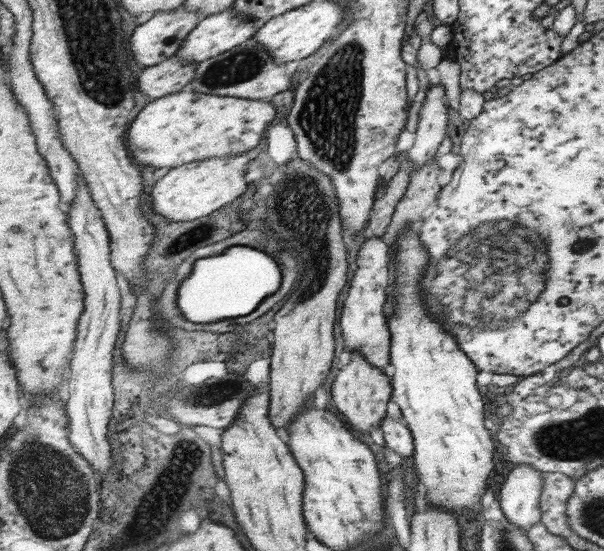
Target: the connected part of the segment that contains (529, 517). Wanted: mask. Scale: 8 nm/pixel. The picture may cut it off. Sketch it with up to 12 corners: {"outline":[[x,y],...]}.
{"outline":[[519,464],[500,482],[505,516],[524,531],[542,522],[545,476]]}

